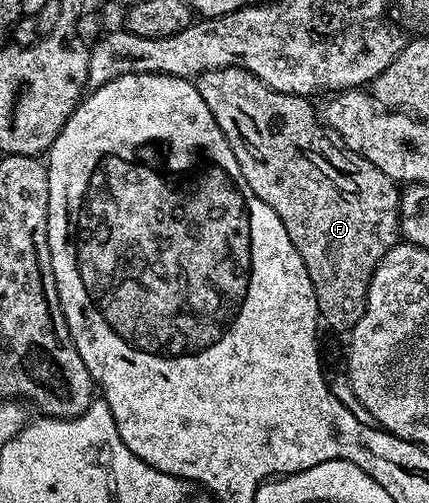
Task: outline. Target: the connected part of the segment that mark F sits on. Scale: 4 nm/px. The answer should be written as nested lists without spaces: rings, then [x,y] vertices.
[[[239,65],[217,67],[214,71],[202,71],[195,80],[195,84],[200,90],[202,101],[206,101],[210,113],[216,118],[216,124],[227,134],[229,143],[233,145],[239,144],[239,139],[244,142],[244,147],[242,145],[236,147],[236,155],[240,158],[240,168],[244,171],[244,176],[250,185],[250,189],[254,189],[256,196],[262,201],[266,201],[266,205],[270,205],[270,209],[274,209],[274,213],[278,213],[278,217],[282,221],[282,225],[286,229],[294,249],[302,257],[302,261],[306,265],[306,273],[314,285],[316,304],[320,310],[320,319],[323,322],[328,322],[336,331],[347,332],[360,320],[362,313],[366,309],[368,304],[368,286],[372,280],[372,275],[376,271],[376,267],[380,264],[380,259],[388,250],[396,246],[398,236],[401,234],[400,193],[398,192],[397,184],[390,177],[386,177],[386,173],[379,171],[370,161],[366,161],[366,157],[362,157],[357,151],[347,147],[344,143],[344,138],[337,131],[333,131],[331,127],[321,122],[318,118],[317,108],[315,111],[312,108],[311,101],[308,100],[310,98],[305,97],[303,94],[276,92],[274,88],[267,87],[259,77],[245,71]]]

